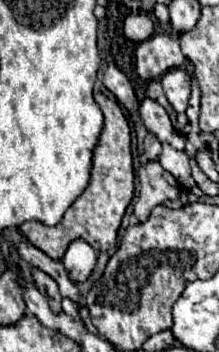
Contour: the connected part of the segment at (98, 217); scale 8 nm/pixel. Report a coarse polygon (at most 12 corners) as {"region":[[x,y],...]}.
{"region":[[121,107],[105,115],[91,181],[61,223],[21,225],[59,261],[73,239],[117,245],[135,191],[131,129]]}

